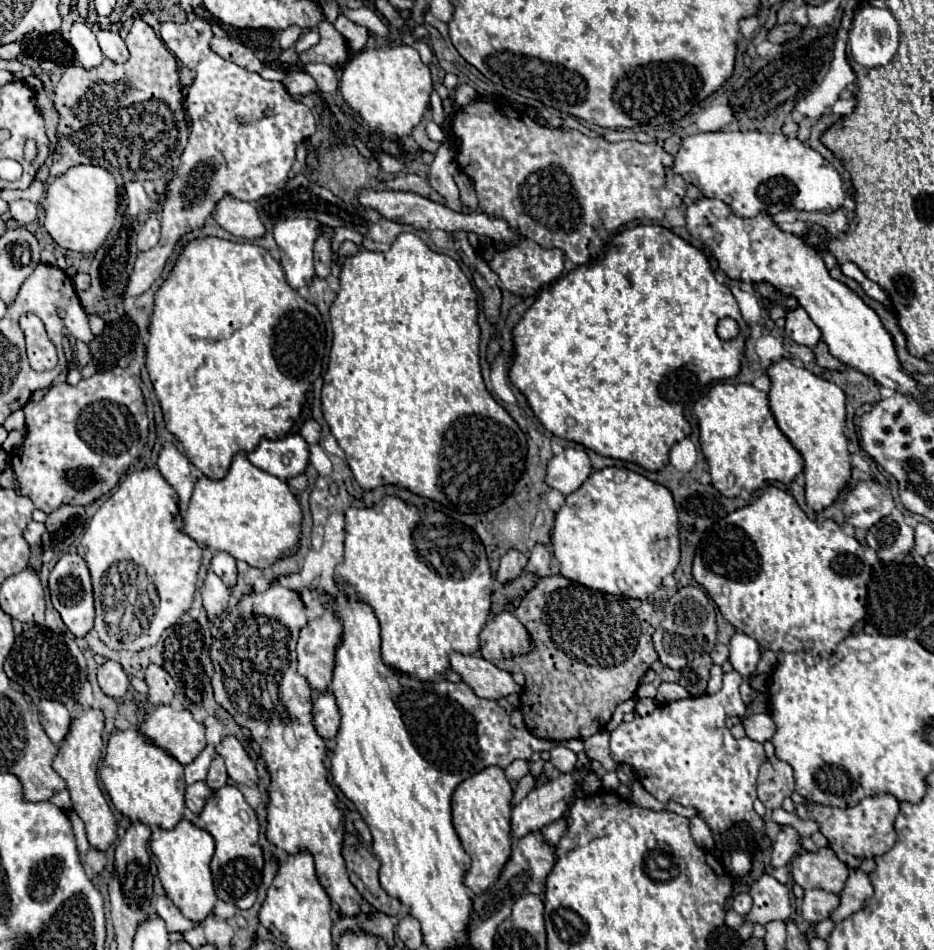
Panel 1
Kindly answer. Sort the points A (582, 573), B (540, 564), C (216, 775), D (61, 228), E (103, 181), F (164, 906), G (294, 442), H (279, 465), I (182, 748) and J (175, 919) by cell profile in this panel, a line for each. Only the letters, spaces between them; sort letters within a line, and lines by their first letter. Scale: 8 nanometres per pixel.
A
B
C
D E
F J
G H
I

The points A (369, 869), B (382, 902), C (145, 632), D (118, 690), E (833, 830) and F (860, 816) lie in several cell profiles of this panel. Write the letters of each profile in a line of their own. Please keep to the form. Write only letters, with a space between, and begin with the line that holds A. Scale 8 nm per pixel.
A B
C
D
E F

